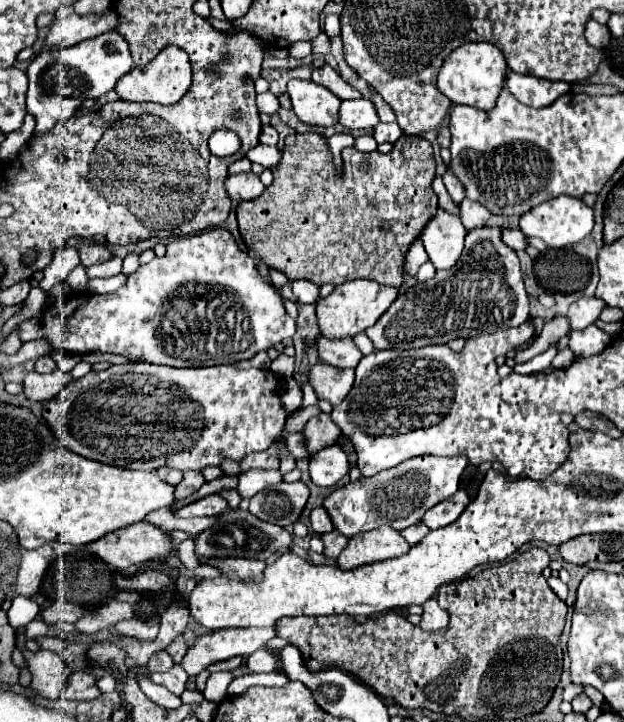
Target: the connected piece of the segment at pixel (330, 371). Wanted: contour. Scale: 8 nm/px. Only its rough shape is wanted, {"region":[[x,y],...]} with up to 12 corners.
{"region":[[316,363],[308,381],[320,399],[340,405],[354,369]]}

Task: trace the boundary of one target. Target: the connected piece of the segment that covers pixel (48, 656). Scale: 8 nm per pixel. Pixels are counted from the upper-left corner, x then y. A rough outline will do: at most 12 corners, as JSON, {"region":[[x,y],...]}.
{"region":[[50,649],[26,655],[32,689],[58,701],[70,677]]}

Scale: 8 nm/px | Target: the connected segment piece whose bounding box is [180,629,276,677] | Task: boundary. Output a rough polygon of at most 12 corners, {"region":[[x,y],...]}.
{"region":[[218,629],[188,647],[180,665],[196,677],[212,663],[252,655],[276,629]]}

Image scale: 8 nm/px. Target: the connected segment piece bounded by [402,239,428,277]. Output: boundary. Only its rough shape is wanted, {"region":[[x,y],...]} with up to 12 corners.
{"region":[[420,239],[410,245],[404,257],[406,277],[414,277],[418,267],[428,261]]}

